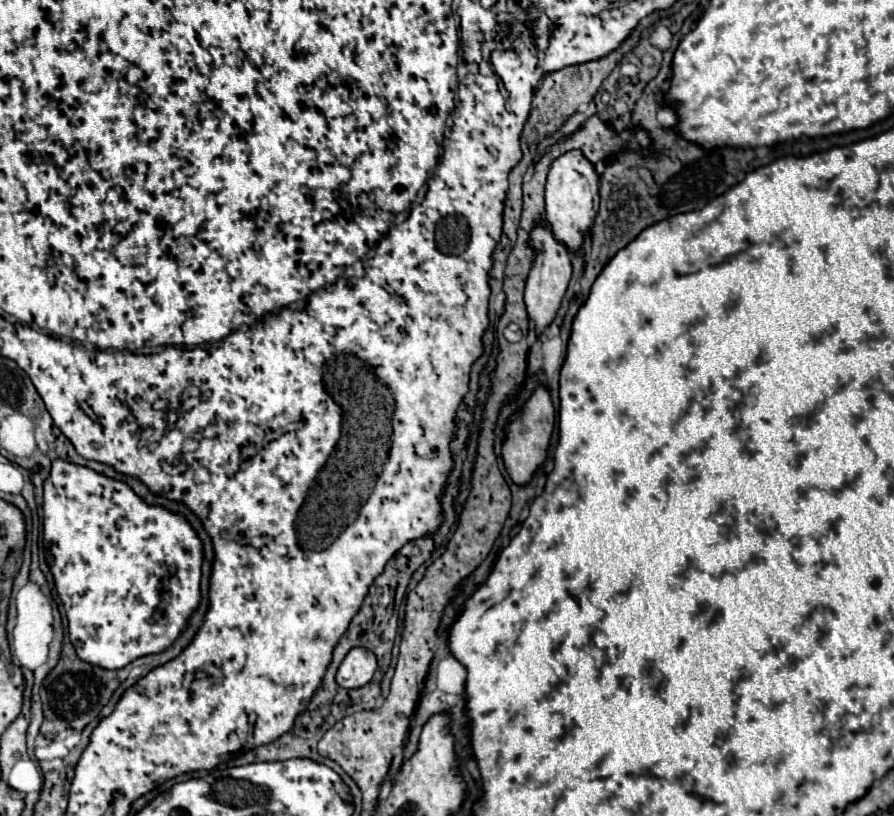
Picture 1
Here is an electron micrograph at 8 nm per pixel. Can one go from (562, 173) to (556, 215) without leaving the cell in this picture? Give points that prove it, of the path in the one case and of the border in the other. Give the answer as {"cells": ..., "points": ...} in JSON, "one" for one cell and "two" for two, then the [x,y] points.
{"cells":"one","points":[[566,191]]}

